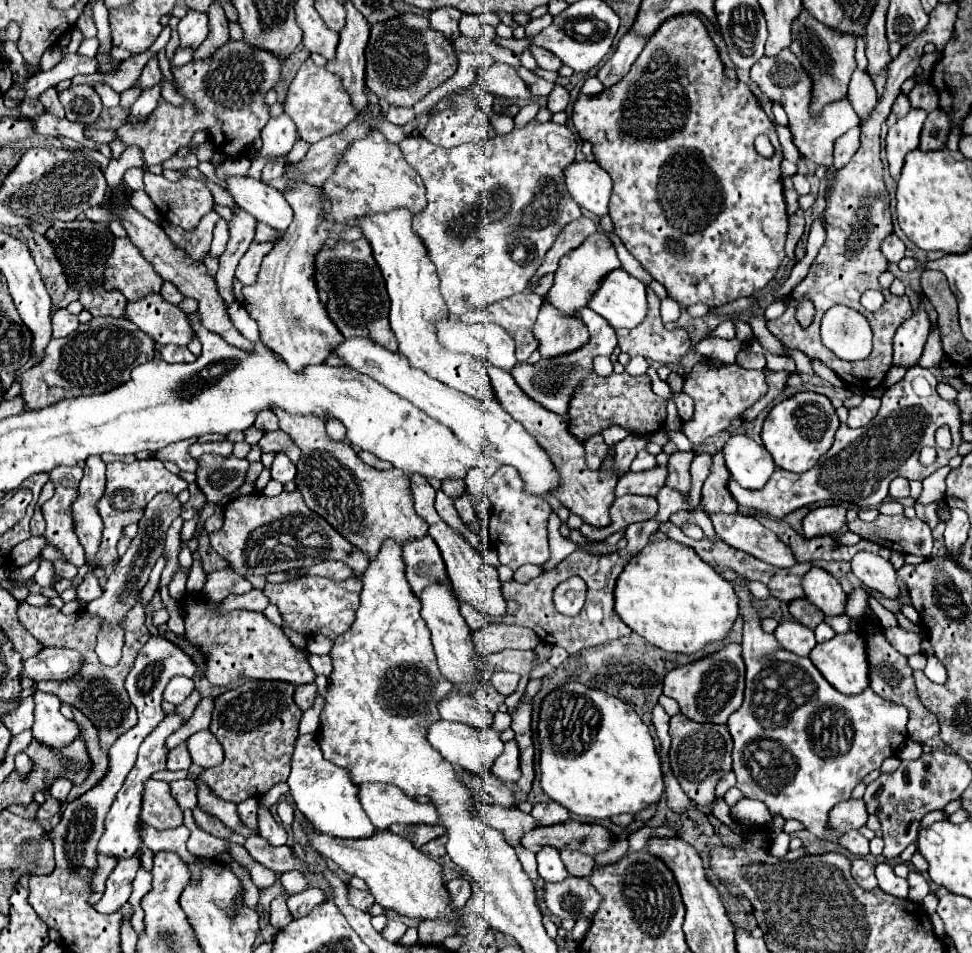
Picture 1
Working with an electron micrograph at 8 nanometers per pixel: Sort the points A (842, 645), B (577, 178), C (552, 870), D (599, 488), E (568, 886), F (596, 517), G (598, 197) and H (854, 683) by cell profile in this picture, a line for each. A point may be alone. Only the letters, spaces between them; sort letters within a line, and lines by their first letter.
A H
B G
C
D F
E

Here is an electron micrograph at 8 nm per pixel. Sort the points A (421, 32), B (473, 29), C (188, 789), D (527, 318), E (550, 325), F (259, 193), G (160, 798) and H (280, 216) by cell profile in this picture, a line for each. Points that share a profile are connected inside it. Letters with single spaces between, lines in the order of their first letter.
A
B
C
D
E
F H
G

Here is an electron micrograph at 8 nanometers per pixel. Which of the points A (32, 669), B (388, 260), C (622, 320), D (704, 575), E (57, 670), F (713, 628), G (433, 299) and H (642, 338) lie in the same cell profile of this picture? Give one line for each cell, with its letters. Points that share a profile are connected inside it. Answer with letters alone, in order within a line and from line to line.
A E
B G
C
D F
H

